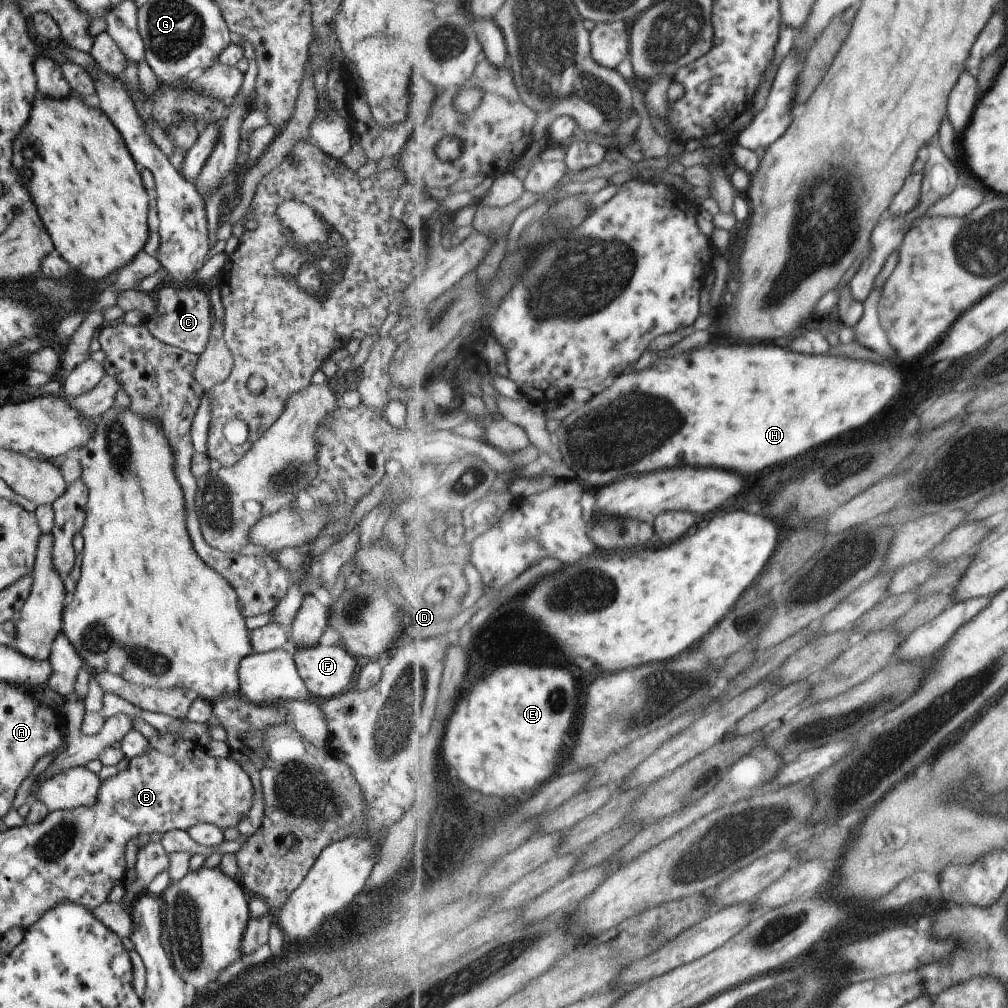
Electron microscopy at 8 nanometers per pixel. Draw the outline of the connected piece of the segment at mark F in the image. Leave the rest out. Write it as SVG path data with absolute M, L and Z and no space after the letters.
M320 643L310 647L298 646L291 654L298 677L308 694L318 700L324 700L348 691L353 687L355 672L359 662L347 651L344 651L340 644L324 646Z

